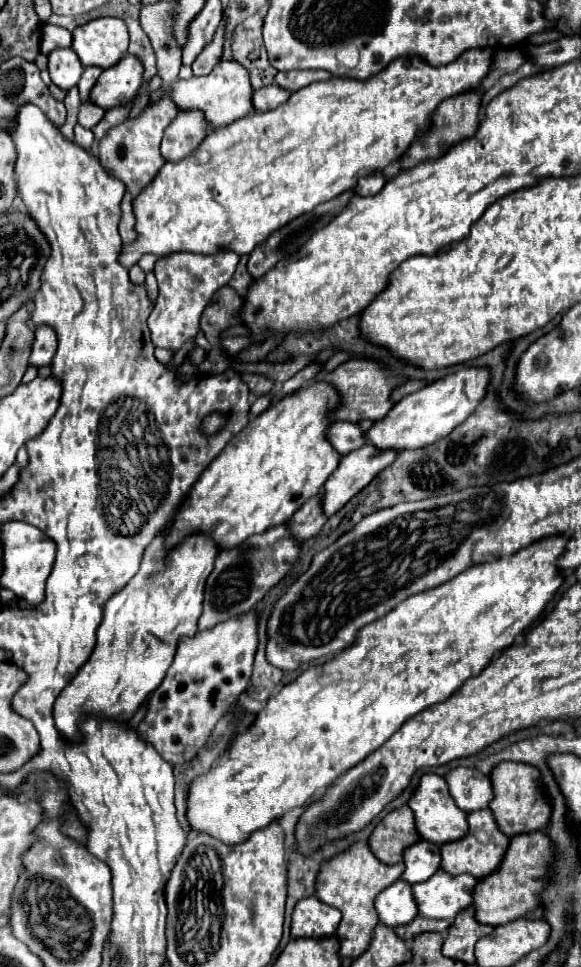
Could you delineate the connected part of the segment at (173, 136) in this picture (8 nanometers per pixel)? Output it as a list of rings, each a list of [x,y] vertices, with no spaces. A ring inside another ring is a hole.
[[[178,110],[176,118],[164,130],[160,152],[166,160],[178,162],[192,154],[210,132],[212,128],[200,110]]]

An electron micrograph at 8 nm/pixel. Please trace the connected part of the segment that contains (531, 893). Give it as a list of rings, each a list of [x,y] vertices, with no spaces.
[[[528,832],[510,838],[506,854],[500,866],[490,874],[480,878],[480,886],[476,886],[476,894],[472,894],[472,906],[476,920],[480,924],[500,926],[512,920],[522,918],[528,910],[540,906],[540,892],[544,888],[544,876],[548,872],[548,862],[552,860],[550,840],[544,832]]]

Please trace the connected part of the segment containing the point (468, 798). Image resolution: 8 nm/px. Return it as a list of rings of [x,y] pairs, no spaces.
[[[458,766],[450,770],[444,776],[444,780],[448,782],[450,794],[456,806],[460,806],[460,810],[474,812],[474,810],[488,808],[492,800],[492,784],[486,774],[478,772],[476,768]]]

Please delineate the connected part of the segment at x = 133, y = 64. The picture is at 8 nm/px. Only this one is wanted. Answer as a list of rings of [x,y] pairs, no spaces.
[[[126,54],[112,70],[104,70],[92,88],[92,102],[104,110],[122,106],[134,98],[138,88],[142,86],[142,62]]]

